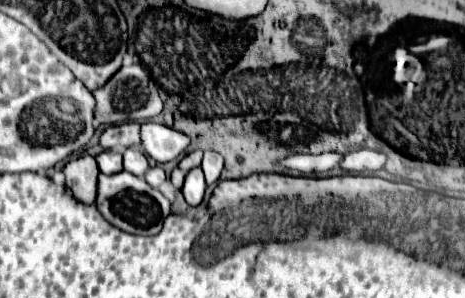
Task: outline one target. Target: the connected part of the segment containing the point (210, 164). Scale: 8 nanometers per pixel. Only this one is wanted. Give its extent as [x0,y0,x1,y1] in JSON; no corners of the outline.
[201,151,223,185]

